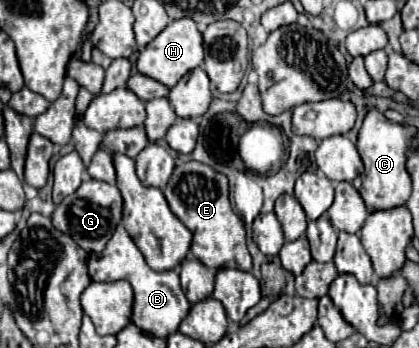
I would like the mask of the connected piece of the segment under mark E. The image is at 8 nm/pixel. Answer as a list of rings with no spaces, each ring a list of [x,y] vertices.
[[[198,161],[180,163],[164,189],[164,197],[172,213],[192,231],[194,241],[190,251],[198,261],[216,269],[222,265],[222,259],[234,259],[240,271],[252,271],[252,257],[246,249],[246,229],[242,219],[232,211],[226,175]]]

